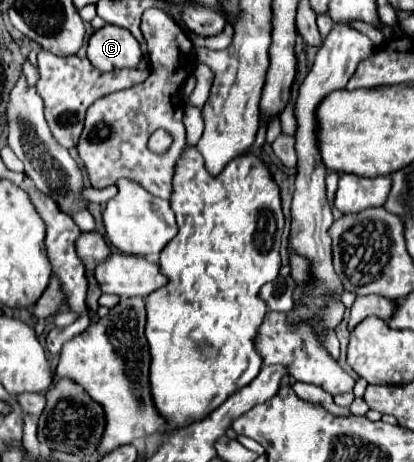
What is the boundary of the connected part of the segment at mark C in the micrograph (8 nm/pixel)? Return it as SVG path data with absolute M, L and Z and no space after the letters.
M105 25L89 37L87 57L95 63L95 67L99 67L99 71L113 71L137 67L143 55L139 41L131 35L131 31L117 25Z

